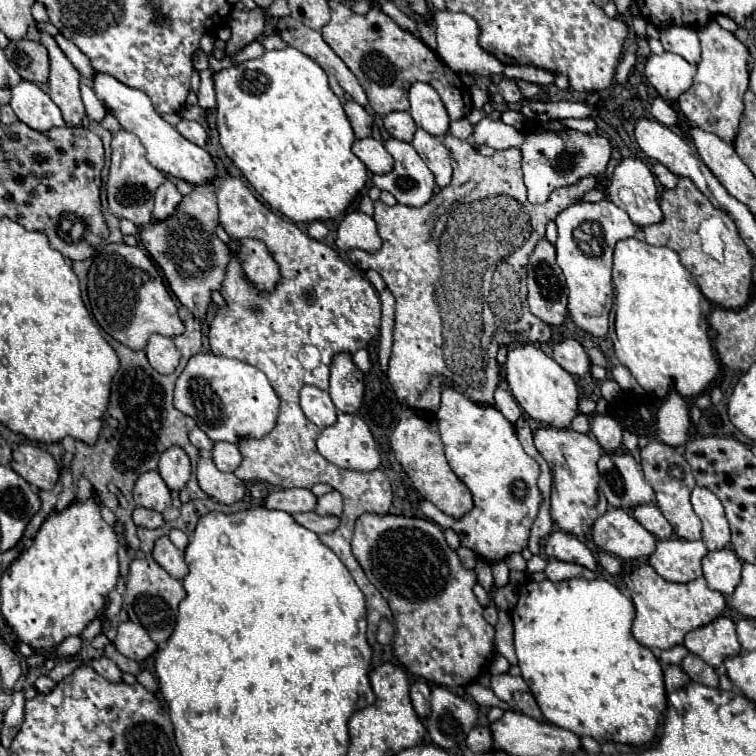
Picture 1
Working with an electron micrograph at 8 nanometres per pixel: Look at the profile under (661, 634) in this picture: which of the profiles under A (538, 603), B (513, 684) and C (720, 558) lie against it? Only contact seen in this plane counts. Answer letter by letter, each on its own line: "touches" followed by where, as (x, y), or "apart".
A: touches (632, 624)
B: apart
C: touches (714, 589)

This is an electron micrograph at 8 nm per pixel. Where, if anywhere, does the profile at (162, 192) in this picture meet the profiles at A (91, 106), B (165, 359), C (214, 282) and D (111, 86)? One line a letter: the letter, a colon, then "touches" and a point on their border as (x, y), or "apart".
A: apart
B: apart
C: touches (171, 213)
D: touches (170, 175)

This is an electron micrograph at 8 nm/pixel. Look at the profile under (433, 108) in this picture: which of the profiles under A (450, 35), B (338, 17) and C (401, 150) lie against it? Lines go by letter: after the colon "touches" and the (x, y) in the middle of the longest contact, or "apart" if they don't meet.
A: apart
B: touches (435, 90)
C: apart

